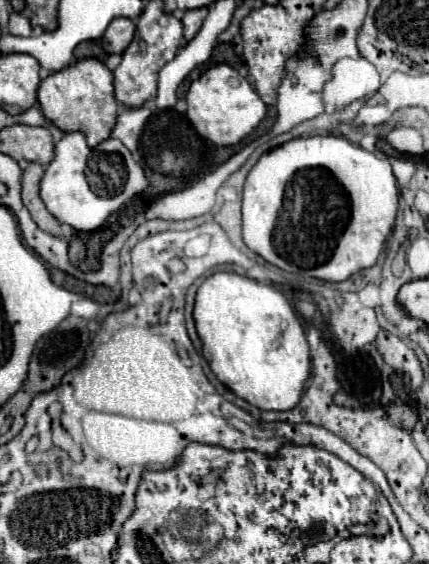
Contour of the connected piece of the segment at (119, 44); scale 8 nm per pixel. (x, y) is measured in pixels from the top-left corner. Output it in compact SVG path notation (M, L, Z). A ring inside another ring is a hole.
M115 18L111 26L107 26L103 34L103 48L107 54L121 54L131 38L135 36L135 22L129 18Z

